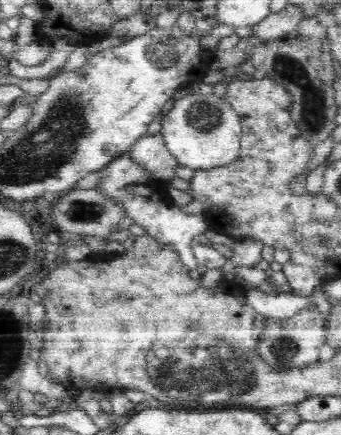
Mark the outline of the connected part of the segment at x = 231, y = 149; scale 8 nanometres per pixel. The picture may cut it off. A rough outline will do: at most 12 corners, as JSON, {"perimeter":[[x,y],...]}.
{"perimeter":[[217,95],[177,99],[160,134],[179,165],[240,156],[242,123]]}

